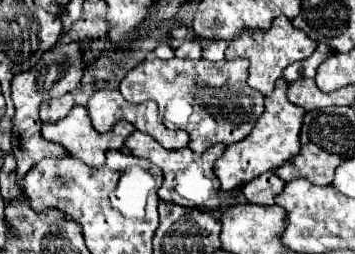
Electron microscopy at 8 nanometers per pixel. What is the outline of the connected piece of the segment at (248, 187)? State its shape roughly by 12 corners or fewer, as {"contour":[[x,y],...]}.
{"contour":[[274,173],[242,187],[248,203],[274,205],[286,187]]}

